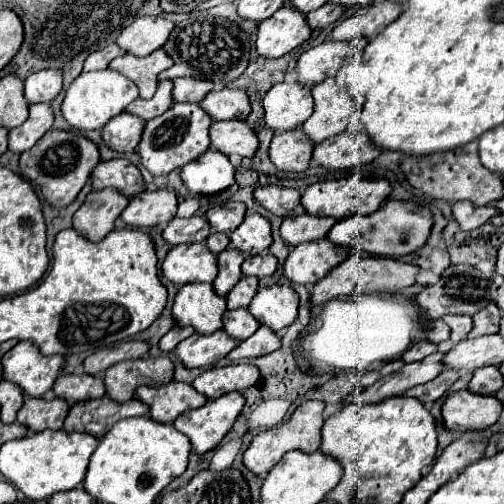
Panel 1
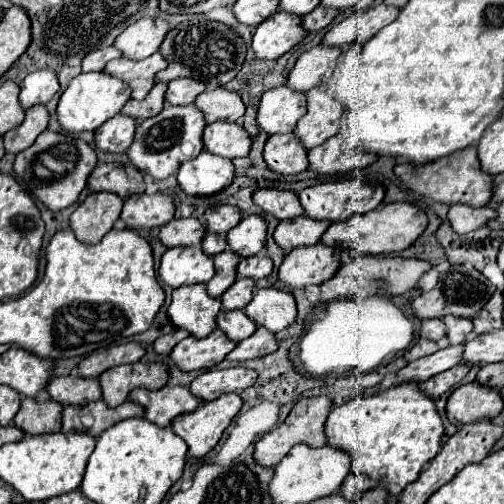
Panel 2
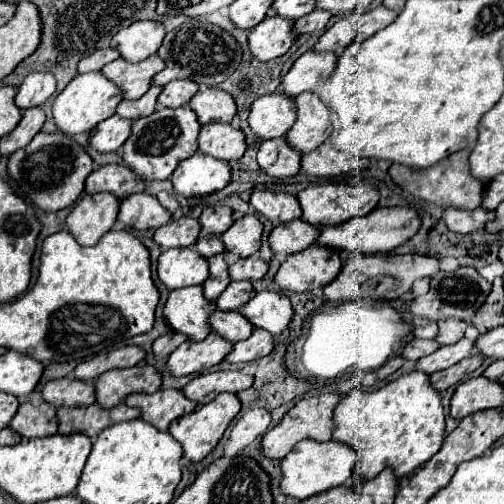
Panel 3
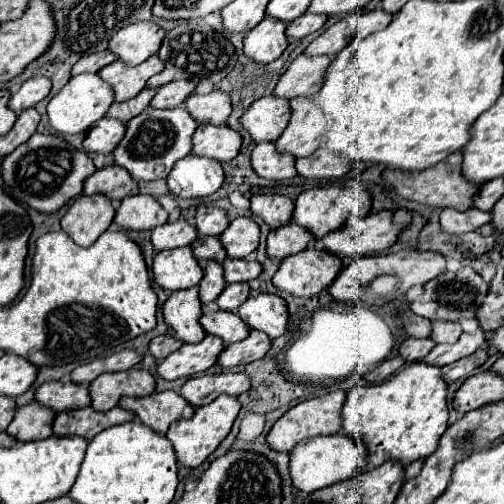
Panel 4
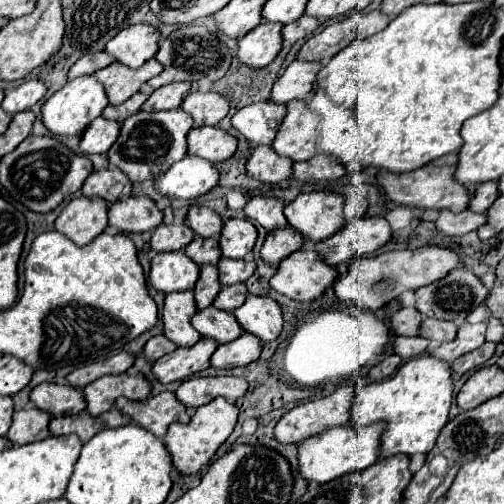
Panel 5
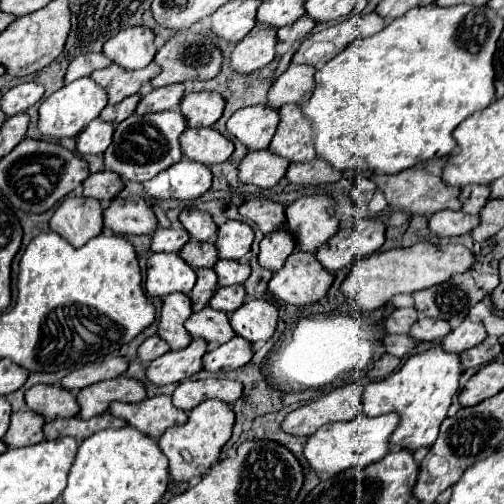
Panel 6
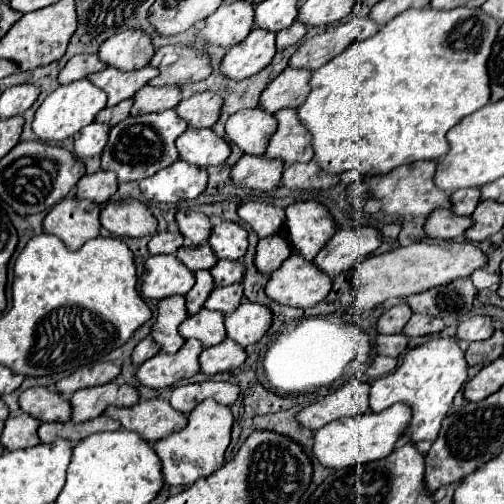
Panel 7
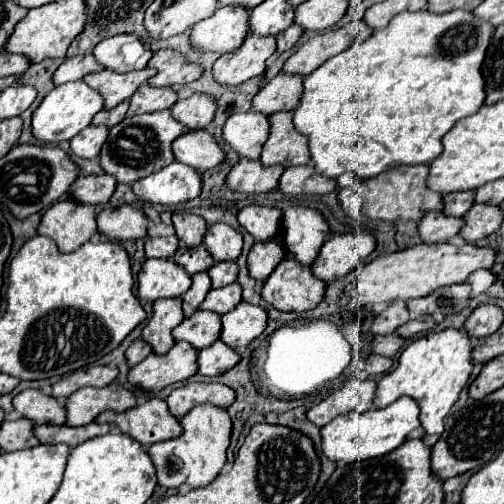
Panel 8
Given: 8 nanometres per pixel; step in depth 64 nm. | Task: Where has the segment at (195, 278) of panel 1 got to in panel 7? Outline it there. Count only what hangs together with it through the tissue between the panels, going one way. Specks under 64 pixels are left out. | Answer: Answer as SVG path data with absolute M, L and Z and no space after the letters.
M174 254L150 256L146 260L144 272L142 272L142 286L140 286L140 292L144 298L162 300L162 298L168 298L174 294L186 294L192 286L194 286L194 274L188 268L184 268L184 264L180 264Z

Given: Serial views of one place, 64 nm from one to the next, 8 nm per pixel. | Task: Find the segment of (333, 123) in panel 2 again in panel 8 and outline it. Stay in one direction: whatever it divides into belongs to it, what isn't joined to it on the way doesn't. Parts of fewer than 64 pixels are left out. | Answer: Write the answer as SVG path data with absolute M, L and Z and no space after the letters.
M276 112L270 116L270 136L262 146L262 166L302 166L310 164L308 140L300 136L292 124L292 112Z

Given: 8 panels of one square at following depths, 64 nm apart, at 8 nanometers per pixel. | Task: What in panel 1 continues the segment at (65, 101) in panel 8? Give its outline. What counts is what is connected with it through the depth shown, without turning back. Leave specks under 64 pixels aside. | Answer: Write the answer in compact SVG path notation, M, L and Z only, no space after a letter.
M110 68L96 70L96 72L82 72L66 90L62 102L62 116L74 132L100 130L112 116L124 112L124 108L136 98L138 98L136 84Z

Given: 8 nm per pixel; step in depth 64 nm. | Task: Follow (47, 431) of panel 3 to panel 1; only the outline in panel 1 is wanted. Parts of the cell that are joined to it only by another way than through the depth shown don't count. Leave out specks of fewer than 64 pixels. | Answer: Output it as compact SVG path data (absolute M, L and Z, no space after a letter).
M26 398L24 406L18 412L16 422L24 424L30 432L42 430L60 430L68 414L68 404L64 400L44 400L44 398Z

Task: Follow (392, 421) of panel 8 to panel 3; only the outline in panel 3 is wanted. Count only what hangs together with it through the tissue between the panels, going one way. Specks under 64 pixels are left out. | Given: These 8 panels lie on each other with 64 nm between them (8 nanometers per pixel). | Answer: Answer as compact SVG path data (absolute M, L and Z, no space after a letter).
M302 440L298 442L292 452L282 460L282 492L294 498L306 498L320 494L328 488L340 486L352 478L358 454L356 450L348 448L348 444L338 440L316 442L316 440Z

